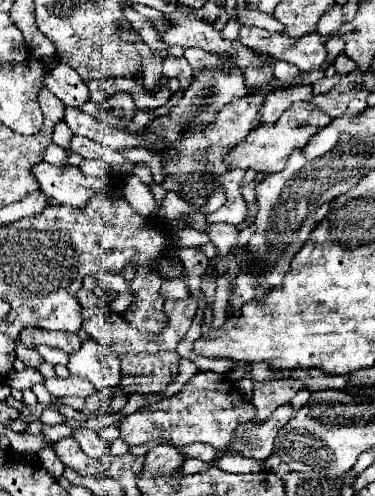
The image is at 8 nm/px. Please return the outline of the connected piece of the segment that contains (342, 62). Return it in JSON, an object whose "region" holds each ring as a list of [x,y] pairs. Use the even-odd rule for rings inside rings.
{"region":[[[340,53],[334,61],[334,67],[338,73],[350,73],[350,71],[356,71],[358,67],[354,65],[354,61],[350,61],[350,57],[346,57],[346,53]]]}

